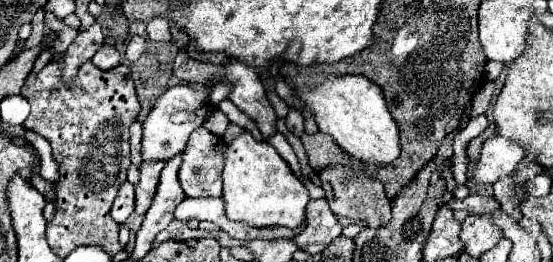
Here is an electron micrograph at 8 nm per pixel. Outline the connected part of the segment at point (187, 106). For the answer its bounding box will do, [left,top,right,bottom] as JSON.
[142,85,210,161]

